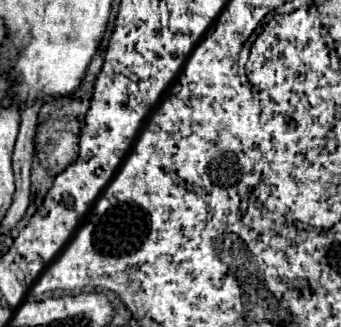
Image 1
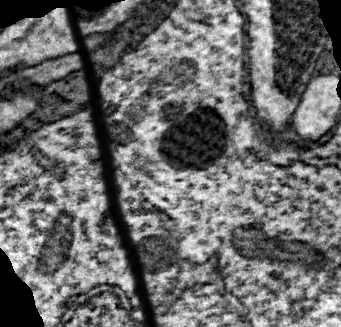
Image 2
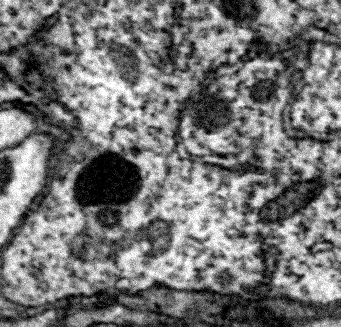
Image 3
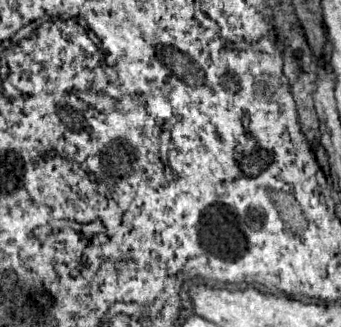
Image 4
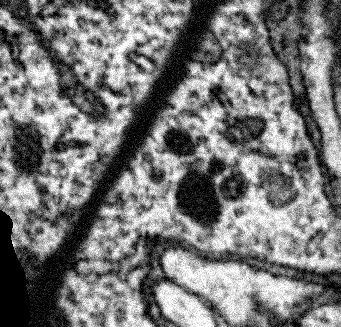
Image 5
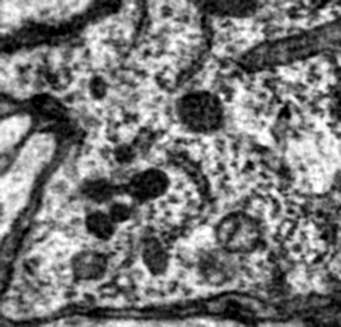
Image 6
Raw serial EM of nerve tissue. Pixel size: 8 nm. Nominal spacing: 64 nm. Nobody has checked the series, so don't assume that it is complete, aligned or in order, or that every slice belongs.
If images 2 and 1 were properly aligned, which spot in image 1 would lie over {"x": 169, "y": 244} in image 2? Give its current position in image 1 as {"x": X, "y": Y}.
{"x": 218, "y": 180}

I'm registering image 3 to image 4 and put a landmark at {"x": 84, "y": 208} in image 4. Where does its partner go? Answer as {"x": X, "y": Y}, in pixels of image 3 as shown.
{"x": 182, "y": 63}

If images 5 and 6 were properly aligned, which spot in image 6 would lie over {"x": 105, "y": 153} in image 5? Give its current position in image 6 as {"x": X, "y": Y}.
{"x": 194, "y": 68}

